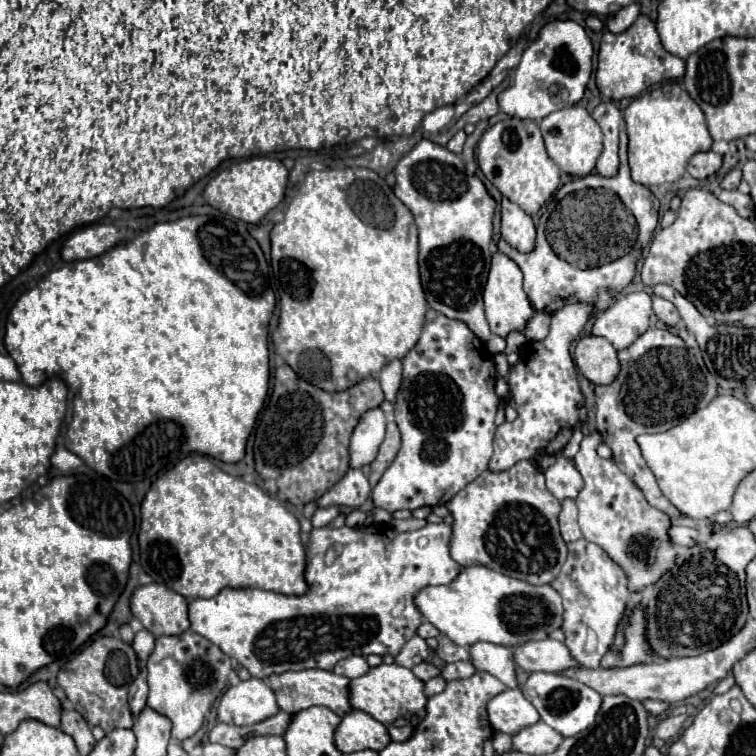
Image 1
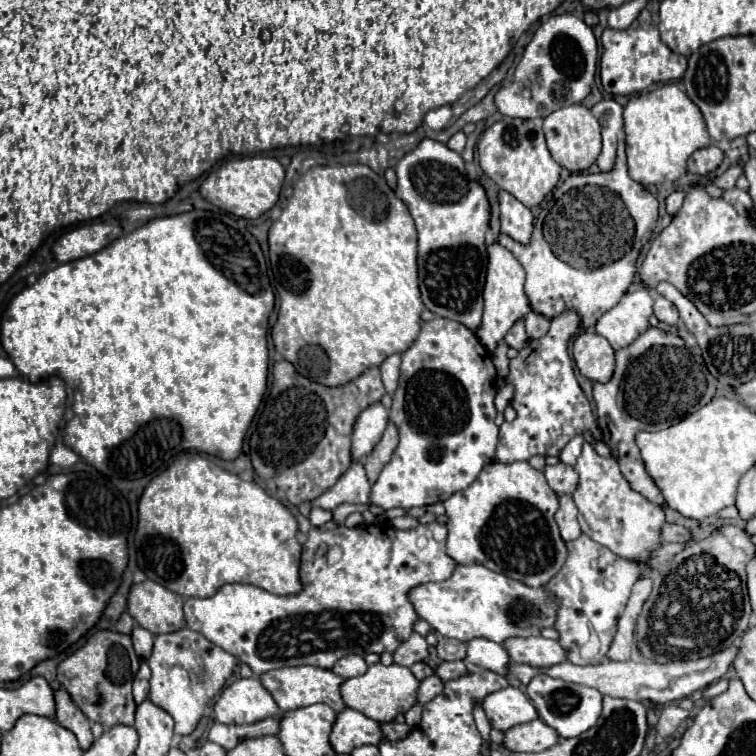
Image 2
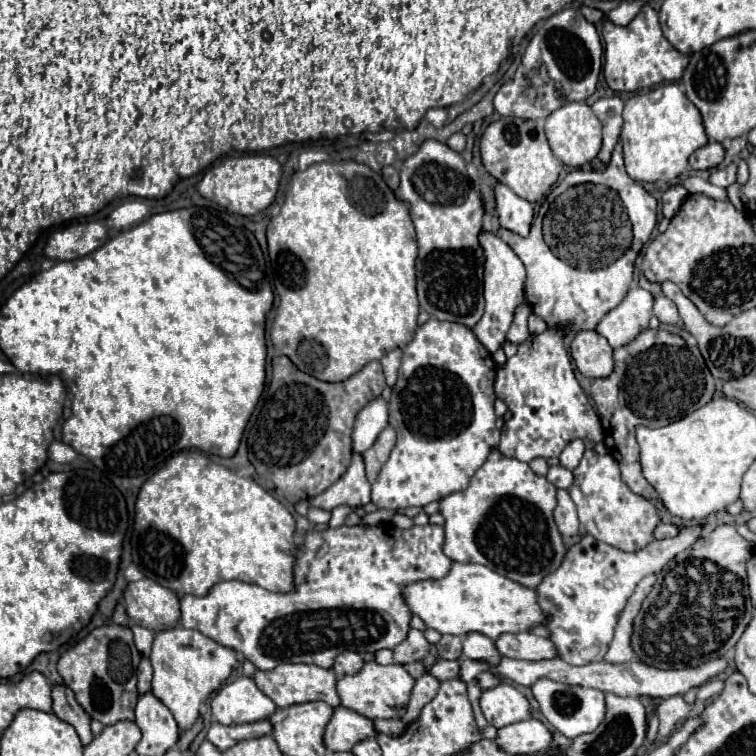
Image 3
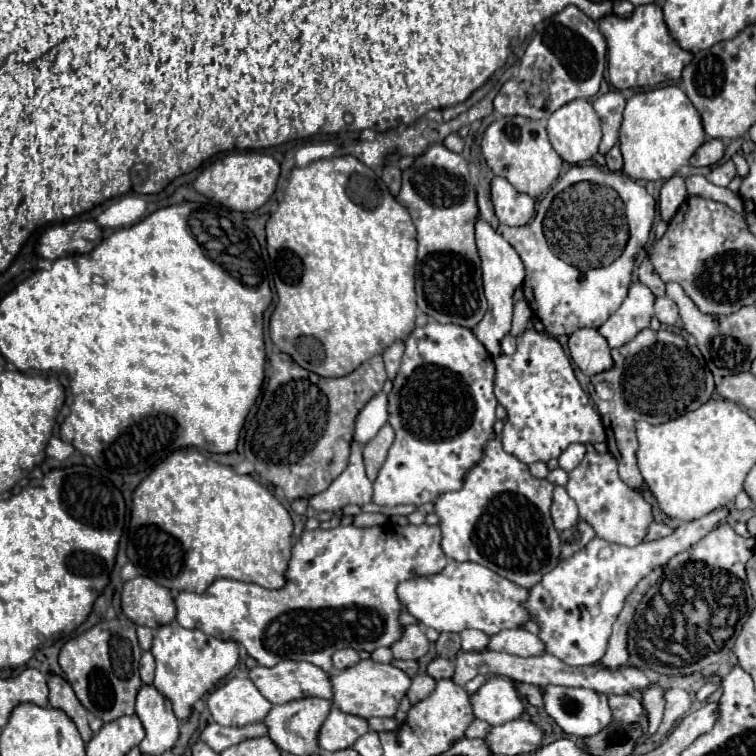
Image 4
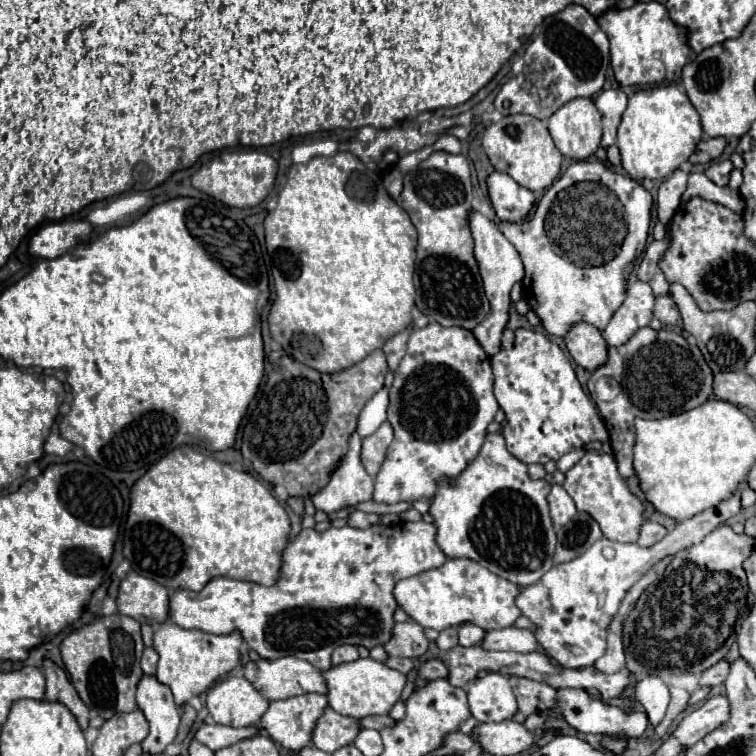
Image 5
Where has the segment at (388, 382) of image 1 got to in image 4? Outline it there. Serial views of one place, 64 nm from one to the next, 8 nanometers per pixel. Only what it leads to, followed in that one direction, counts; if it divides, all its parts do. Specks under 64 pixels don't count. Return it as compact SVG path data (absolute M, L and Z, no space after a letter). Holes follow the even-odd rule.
M396 340L394 344L390 344L390 346L384 350L384 364L386 364L386 370L388 370L388 378L390 378L390 380L394 380L396 372L398 372L402 354L404 354L404 340Z

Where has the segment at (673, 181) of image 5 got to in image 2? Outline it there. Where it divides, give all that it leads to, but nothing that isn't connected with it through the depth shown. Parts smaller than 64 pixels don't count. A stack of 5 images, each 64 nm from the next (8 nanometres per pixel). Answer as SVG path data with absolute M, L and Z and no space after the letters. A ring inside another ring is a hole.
M674 190L668 198L666 198L666 212L670 214L670 216L674 216L678 210L680 210L680 206L682 206L682 202L684 202L684 190Z

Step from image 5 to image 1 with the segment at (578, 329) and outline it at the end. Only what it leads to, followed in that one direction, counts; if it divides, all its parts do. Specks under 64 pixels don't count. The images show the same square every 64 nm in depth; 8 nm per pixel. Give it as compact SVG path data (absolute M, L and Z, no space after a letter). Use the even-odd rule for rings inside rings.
M582 336L574 350L574 360L578 370L592 384L610 384L620 372L614 346L600 336Z

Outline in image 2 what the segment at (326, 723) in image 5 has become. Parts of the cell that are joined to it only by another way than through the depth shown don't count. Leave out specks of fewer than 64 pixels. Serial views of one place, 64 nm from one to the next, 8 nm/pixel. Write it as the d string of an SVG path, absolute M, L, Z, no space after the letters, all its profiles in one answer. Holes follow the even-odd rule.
M344 708L338 712L330 732L330 744L338 754L350 754L352 748L364 744L380 744L384 740L380 724L358 710Z

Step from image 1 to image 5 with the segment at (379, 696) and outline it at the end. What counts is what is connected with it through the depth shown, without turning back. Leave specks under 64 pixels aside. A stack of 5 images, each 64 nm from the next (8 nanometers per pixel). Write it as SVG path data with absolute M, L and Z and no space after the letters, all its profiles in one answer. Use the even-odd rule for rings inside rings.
M358 658L354 662L344 662L338 666L332 666L330 670L322 672L326 686L328 686L328 706L336 710L342 716L352 718L364 718L374 714L388 714L394 702L400 698L400 692L406 684L406 676L398 670L388 668L382 662L376 662L372 658Z

